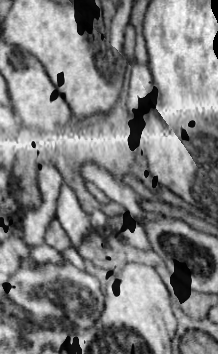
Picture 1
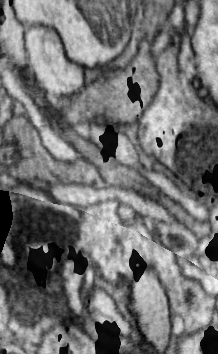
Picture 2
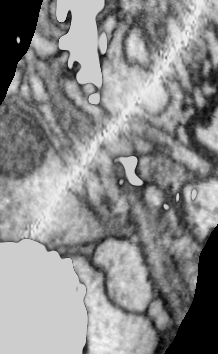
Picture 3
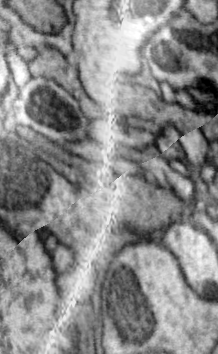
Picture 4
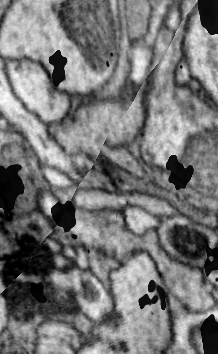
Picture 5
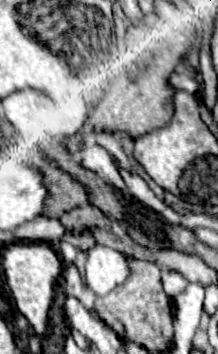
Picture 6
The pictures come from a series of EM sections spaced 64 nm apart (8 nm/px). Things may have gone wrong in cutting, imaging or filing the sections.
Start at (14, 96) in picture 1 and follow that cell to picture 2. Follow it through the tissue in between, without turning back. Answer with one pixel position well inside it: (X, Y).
(47, 57)

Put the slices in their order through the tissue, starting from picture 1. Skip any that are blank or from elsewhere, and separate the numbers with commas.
1, 4, 5, 2, 3, 6

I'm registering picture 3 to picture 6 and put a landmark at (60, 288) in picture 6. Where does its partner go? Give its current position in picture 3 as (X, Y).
(200, 102)

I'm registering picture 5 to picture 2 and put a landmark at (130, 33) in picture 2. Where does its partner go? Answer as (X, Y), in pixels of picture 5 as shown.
(119, 50)

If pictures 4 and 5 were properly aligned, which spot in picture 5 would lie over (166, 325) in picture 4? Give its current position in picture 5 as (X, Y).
(54, 21)

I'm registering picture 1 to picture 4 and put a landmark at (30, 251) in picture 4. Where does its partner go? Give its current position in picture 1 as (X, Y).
(179, 82)

